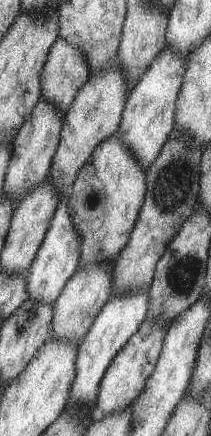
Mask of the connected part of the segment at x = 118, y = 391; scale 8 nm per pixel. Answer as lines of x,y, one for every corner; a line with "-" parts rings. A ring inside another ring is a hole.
144,318
139,328
128,341
118,350
105,369
98,384
98,393
95,403
95,414
99,418
115,413
121,413
127,406
131,406
134,398
142,391
147,377
153,372
157,362
167,326
162,319

